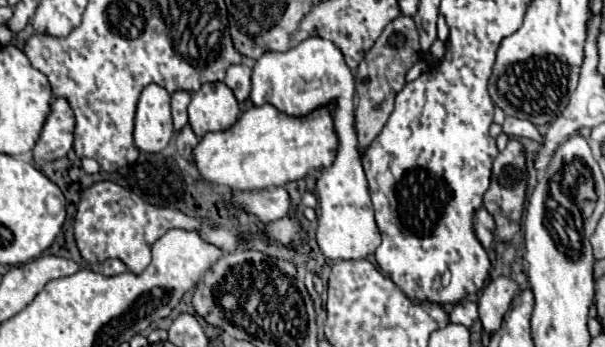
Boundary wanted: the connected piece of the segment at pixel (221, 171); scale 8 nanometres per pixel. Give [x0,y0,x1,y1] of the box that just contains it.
[193,105,335,191]

